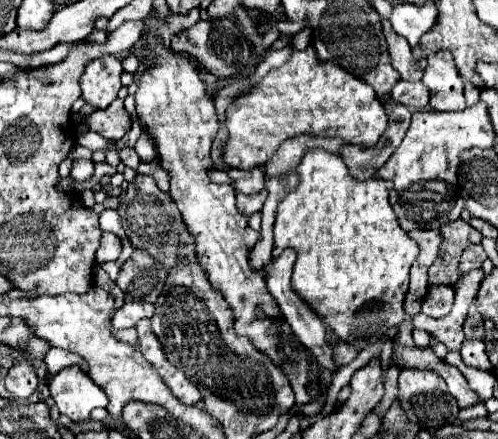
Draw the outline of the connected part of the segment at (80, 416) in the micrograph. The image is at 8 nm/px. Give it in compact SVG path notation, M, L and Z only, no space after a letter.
M78 365L60 369L54 379L48 381L48 387L60 415L74 423L90 419L92 409L108 405L106 393L86 373L82 373Z

